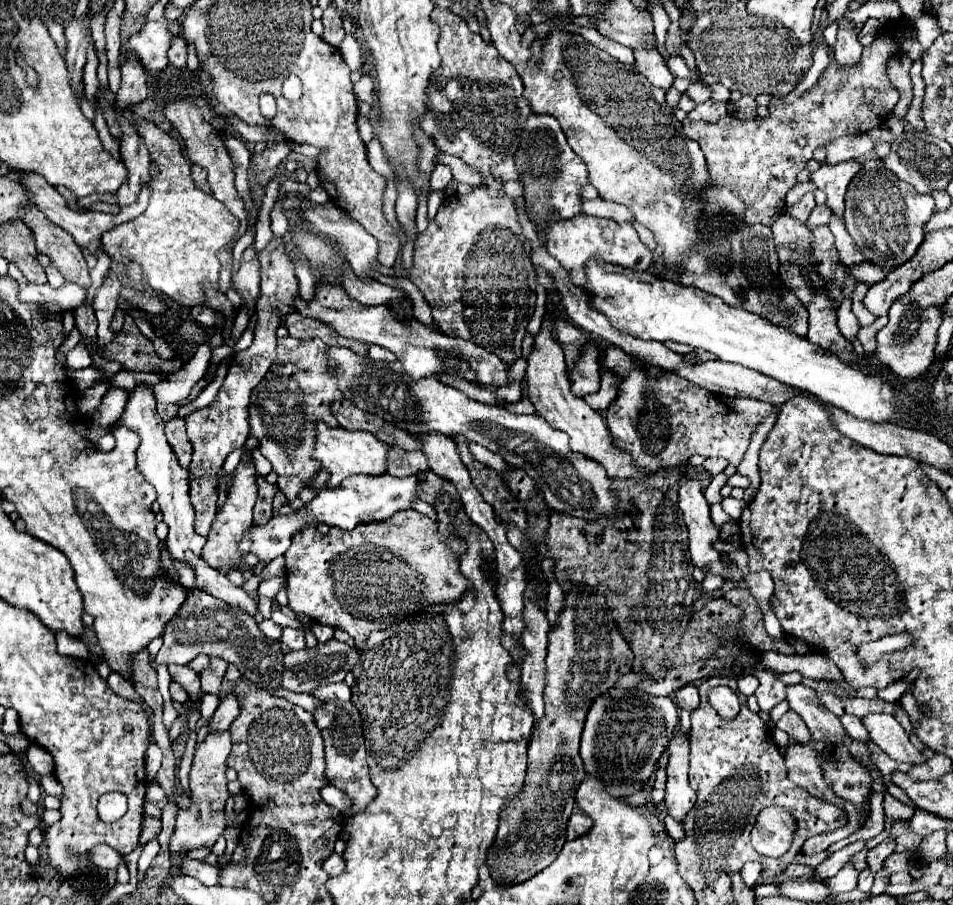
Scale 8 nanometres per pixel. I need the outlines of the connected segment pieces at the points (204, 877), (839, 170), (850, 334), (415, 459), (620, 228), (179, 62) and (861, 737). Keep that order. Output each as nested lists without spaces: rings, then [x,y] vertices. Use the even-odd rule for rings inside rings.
[[[183,857],[181,869],[183,869],[183,873],[199,879],[199,881],[201,881],[203,885],[207,885],[207,887],[221,885],[221,869],[215,867],[215,865],[209,865],[209,863],[205,863],[205,861],[193,861],[193,859]]]
[[[855,159],[837,163],[837,165],[821,165],[815,173],[811,173],[811,181],[827,193],[827,205],[831,205],[833,215],[843,219],[843,197],[849,181],[863,165]]]
[[[845,297],[845,301],[841,303],[839,311],[837,311],[837,325],[839,325],[839,331],[841,335],[847,337],[847,341],[853,341],[855,339],[855,331],[861,329],[857,317],[852,312],[852,299]]]
[[[393,447],[393,453],[389,457],[389,475],[395,477],[405,477],[405,475],[417,475],[417,473],[427,473],[429,463],[423,453],[405,453],[399,447]]]
[[[581,213],[573,219],[553,219],[547,225],[547,251],[551,257],[555,257],[567,271],[573,281],[573,285],[585,289],[587,277],[585,277],[585,263],[589,259],[603,259],[607,263],[623,263],[623,267],[635,269],[635,271],[647,271],[653,259],[653,253],[641,243],[637,231],[631,227],[631,223],[617,223],[613,219],[601,219]]]
[[[173,37],[173,43],[167,51],[169,55],[169,63],[175,67],[185,67],[185,59],[187,59],[187,43],[181,37]]]
[[[843,715],[843,717],[841,717],[841,723],[843,723],[843,727],[845,727],[845,731],[847,731],[847,735],[849,735],[851,739],[861,741],[861,743],[865,743],[865,745],[871,743],[871,737],[869,737],[869,733],[867,733],[867,729],[865,729],[865,725],[861,723],[859,717]]]

